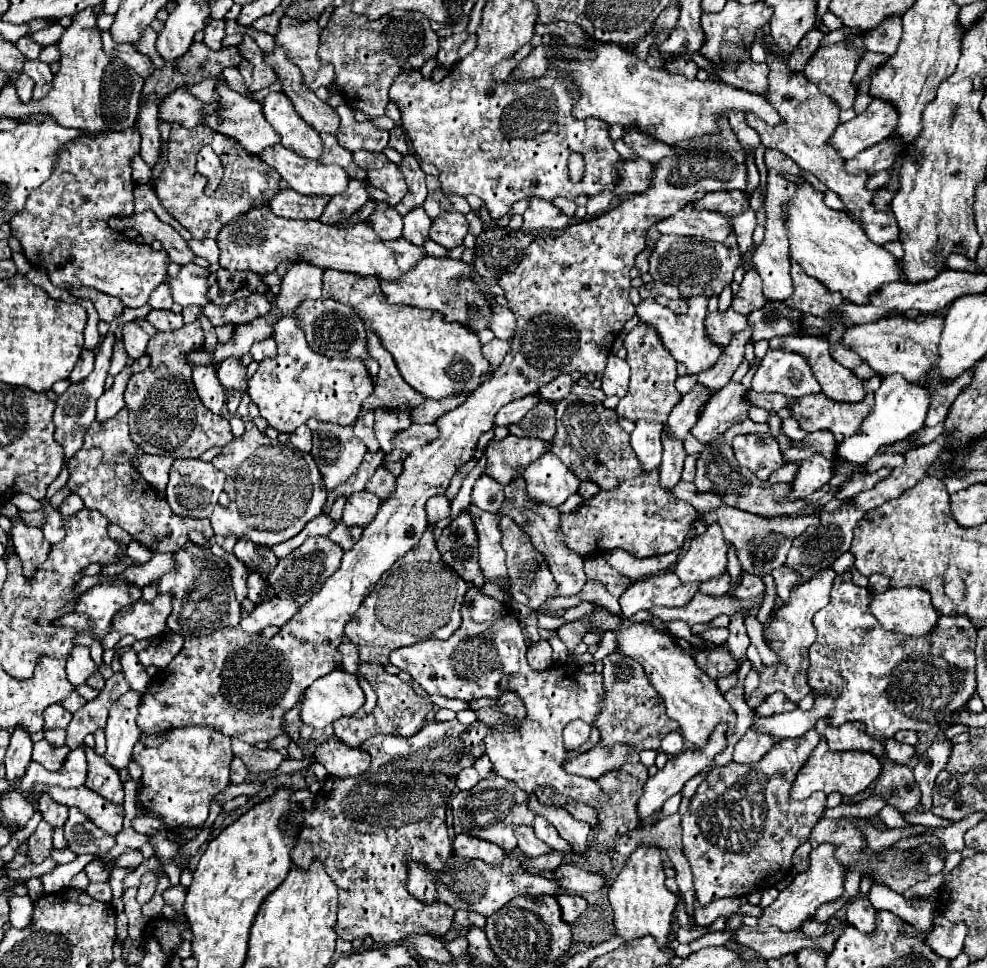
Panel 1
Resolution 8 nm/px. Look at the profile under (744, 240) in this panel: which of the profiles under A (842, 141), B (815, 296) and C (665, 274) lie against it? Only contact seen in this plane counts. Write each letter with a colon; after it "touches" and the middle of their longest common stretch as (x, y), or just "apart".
A: apart
B: apart
C: touches (738, 246)

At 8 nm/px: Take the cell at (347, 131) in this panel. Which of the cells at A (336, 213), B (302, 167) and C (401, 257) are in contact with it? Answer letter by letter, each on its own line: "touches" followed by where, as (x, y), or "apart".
A: apart
B: apart
C: apart

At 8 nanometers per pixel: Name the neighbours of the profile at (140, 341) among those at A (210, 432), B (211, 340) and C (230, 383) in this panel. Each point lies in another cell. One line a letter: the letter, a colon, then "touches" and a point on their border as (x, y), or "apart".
A: touches (146, 345)
B: apart
C: apart

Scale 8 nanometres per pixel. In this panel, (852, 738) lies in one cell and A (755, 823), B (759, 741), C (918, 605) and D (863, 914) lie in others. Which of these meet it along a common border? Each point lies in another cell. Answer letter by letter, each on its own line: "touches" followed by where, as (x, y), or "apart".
A: touches (817, 732)
B: apart
C: apart
D: apart

